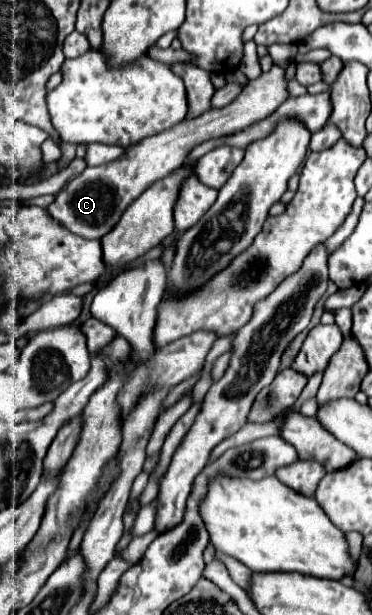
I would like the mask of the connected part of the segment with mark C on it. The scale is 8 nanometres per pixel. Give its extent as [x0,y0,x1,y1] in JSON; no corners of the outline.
[48,65,288,239]

